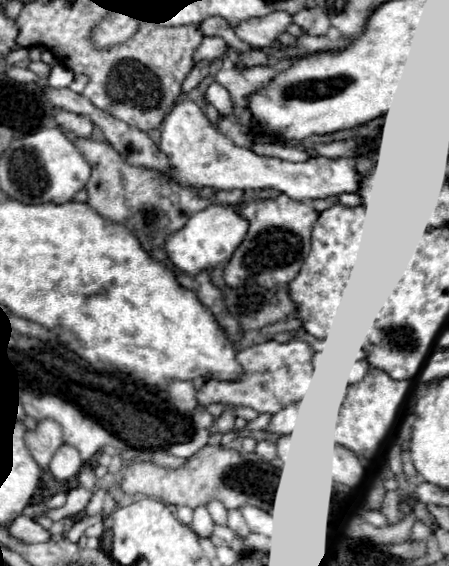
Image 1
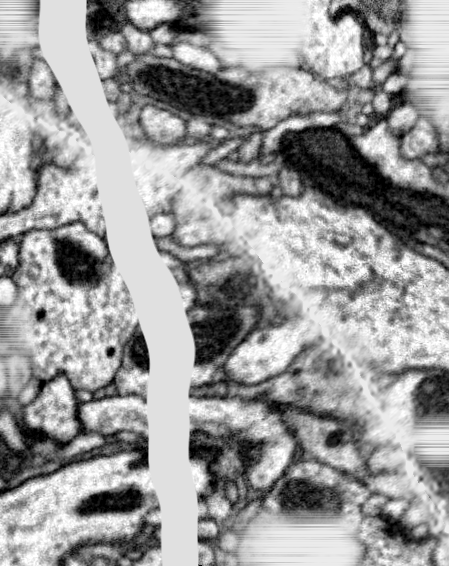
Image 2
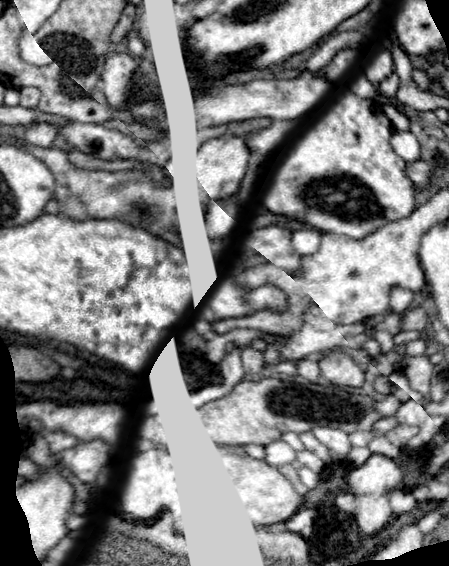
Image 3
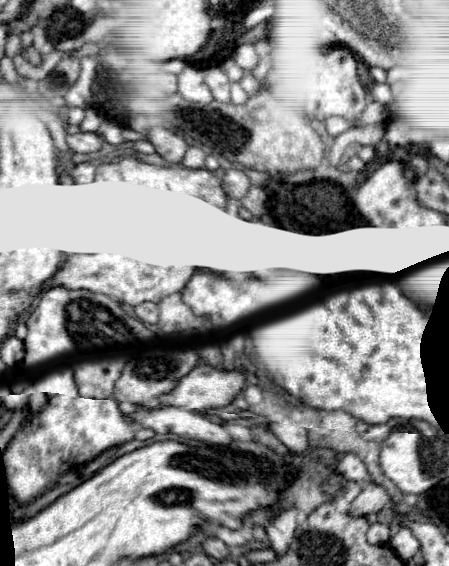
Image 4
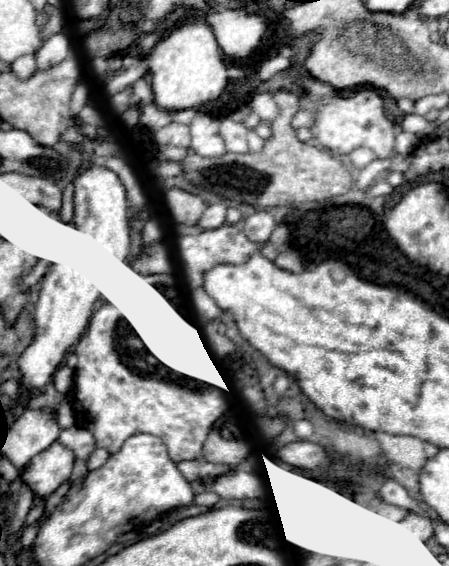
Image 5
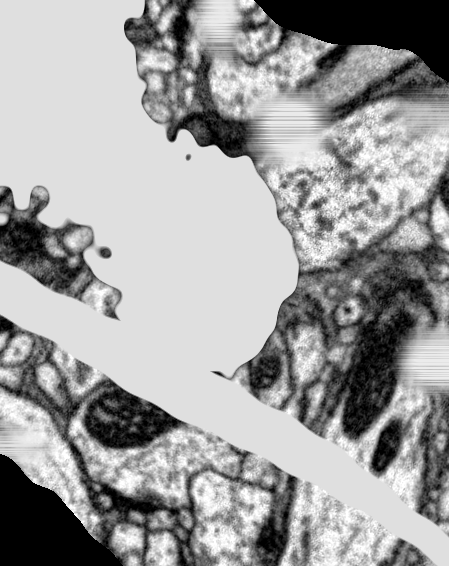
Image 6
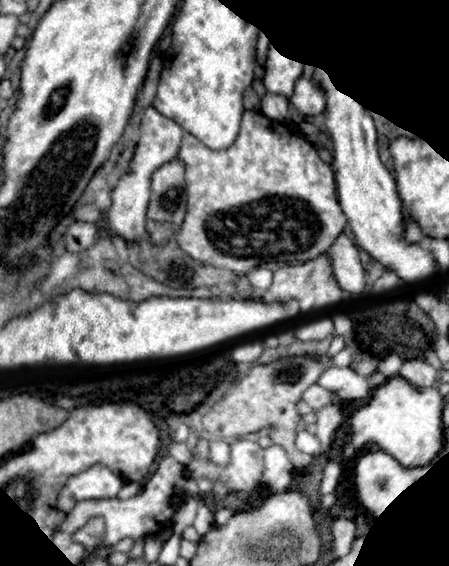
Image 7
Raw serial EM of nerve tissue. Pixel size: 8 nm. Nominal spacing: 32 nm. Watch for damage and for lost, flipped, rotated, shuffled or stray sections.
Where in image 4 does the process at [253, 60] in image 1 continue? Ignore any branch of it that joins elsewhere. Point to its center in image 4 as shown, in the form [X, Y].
[217, 548]

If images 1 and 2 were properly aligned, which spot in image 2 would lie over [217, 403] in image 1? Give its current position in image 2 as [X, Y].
[258, 174]

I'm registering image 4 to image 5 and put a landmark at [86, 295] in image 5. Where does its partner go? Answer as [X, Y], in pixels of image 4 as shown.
[37, 275]

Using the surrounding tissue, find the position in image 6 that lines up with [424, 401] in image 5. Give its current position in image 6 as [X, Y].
[378, 188]

